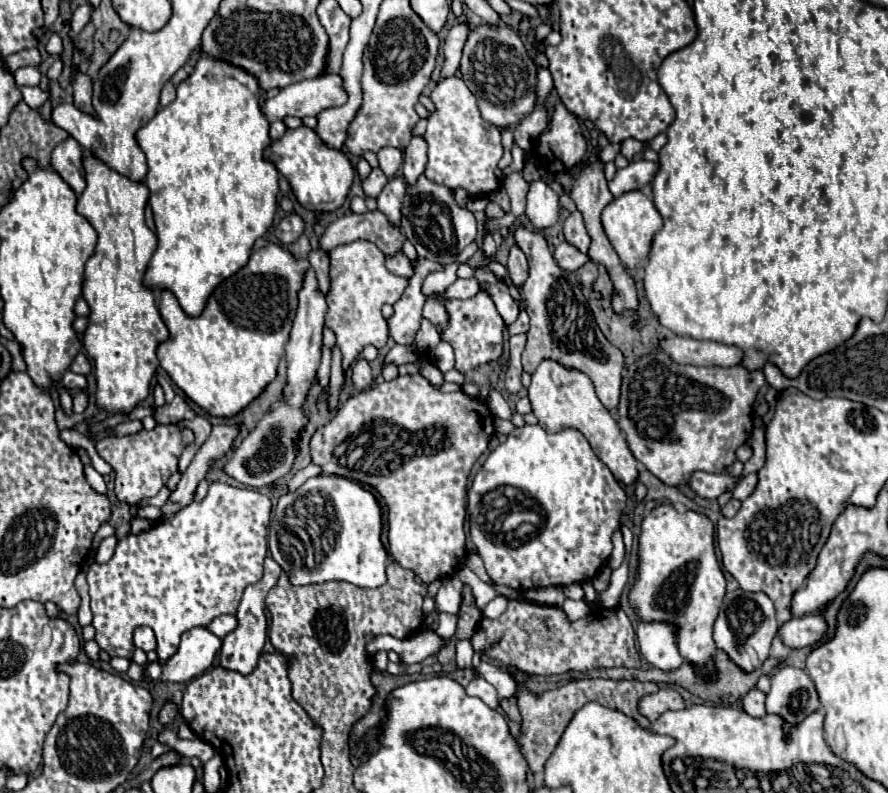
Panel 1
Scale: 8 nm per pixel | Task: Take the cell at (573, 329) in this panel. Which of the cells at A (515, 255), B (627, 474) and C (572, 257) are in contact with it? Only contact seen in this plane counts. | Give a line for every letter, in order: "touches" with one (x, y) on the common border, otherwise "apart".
A: touches (527, 262)
B: touches (578, 371)
C: touches (558, 263)

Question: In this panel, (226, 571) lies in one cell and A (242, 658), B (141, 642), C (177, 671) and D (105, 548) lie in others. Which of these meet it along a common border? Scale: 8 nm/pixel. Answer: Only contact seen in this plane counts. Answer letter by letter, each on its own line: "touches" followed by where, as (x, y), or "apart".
A: touches (252, 584)
B: touches (152, 631)
C: touches (179, 643)
D: touches (111, 557)

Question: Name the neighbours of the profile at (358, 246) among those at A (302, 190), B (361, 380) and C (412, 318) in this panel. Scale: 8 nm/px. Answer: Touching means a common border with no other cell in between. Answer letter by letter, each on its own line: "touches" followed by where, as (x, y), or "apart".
A: apart
B: touches (353, 363)
C: touches (402, 292)

